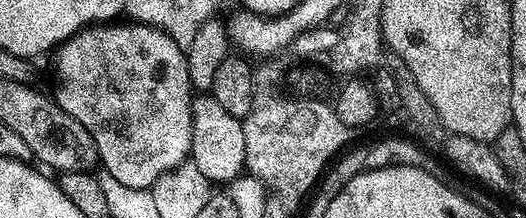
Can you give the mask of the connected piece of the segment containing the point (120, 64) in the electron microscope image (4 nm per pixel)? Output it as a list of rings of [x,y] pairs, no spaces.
[[[123,21],[120,27],[111,26],[115,25],[84,27],[82,31],[59,44],[57,54],[54,56],[54,58],[56,57],[55,67],[59,70],[59,92],[54,93],[53,97],[59,107],[65,109],[65,113],[69,113],[77,121],[81,121],[81,125],[85,125],[89,137],[93,137],[93,145],[99,154],[98,162],[103,169],[108,170],[114,177],[117,177],[117,180],[124,185],[129,185],[130,188],[150,189],[162,175],[169,174],[175,167],[180,167],[182,163],[188,162],[191,153],[191,130],[193,129],[191,101],[193,88],[189,77],[189,69],[187,68],[187,57],[185,51],[179,48],[177,43],[166,32],[156,27],[149,27],[145,23],[134,21]]]

